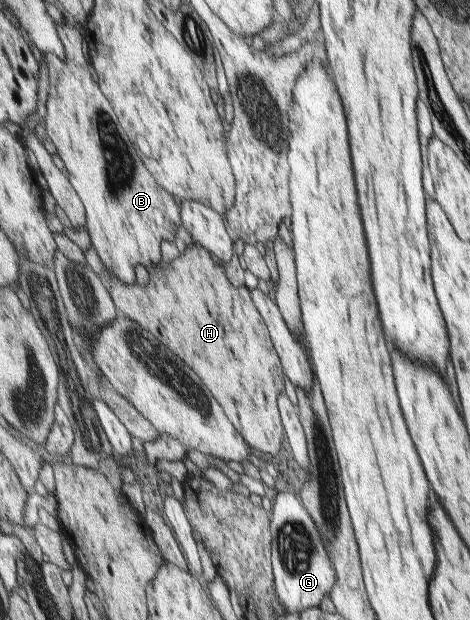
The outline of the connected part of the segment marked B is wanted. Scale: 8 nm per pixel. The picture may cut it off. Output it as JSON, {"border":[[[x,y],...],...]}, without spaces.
{"border":[[[65,22],[58,25],[59,37],[62,39],[66,58],[48,54],[45,56],[50,85],[48,98],[42,116],[46,135],[53,142],[57,154],[63,161],[73,190],[79,194],[87,214],[87,233],[91,246],[96,251],[108,277],[121,280],[125,284],[135,284],[135,268],[161,264],[161,244],[165,240],[175,242],[177,230],[182,225],[179,201],[162,188],[154,180],[153,174],[147,169],[135,144],[127,137],[109,100],[103,94],[99,84],[93,78],[89,60],[83,50],[83,36],[77,28]]]}

